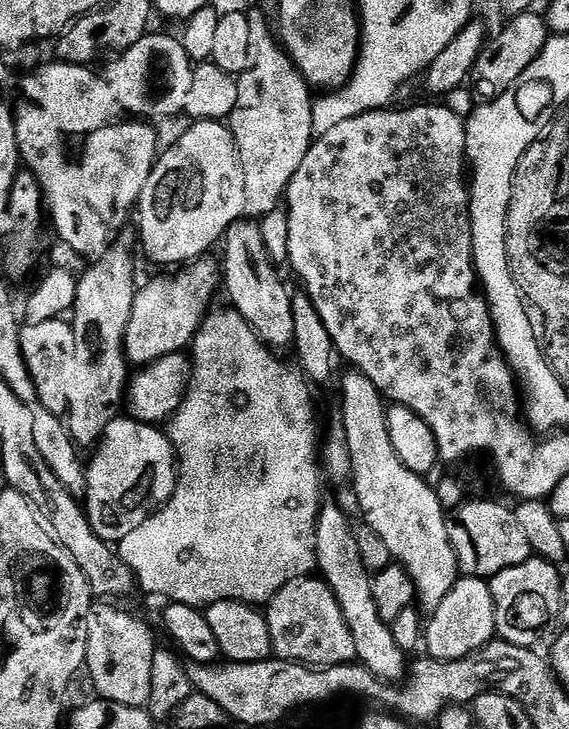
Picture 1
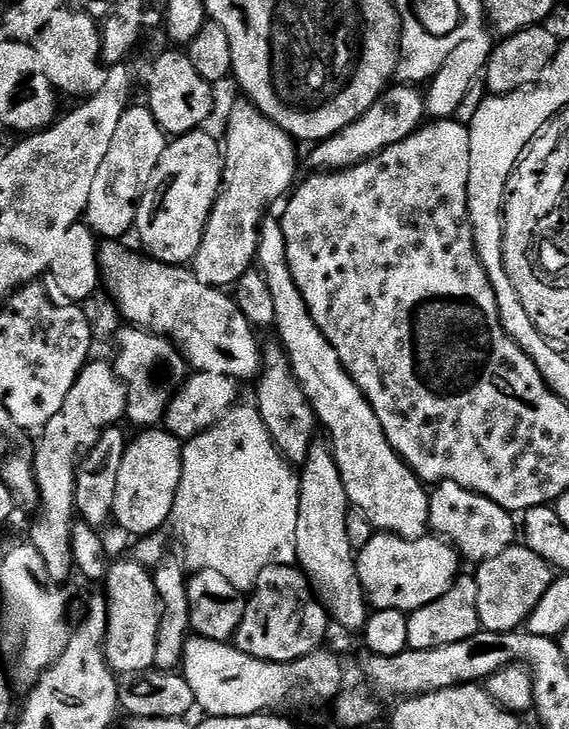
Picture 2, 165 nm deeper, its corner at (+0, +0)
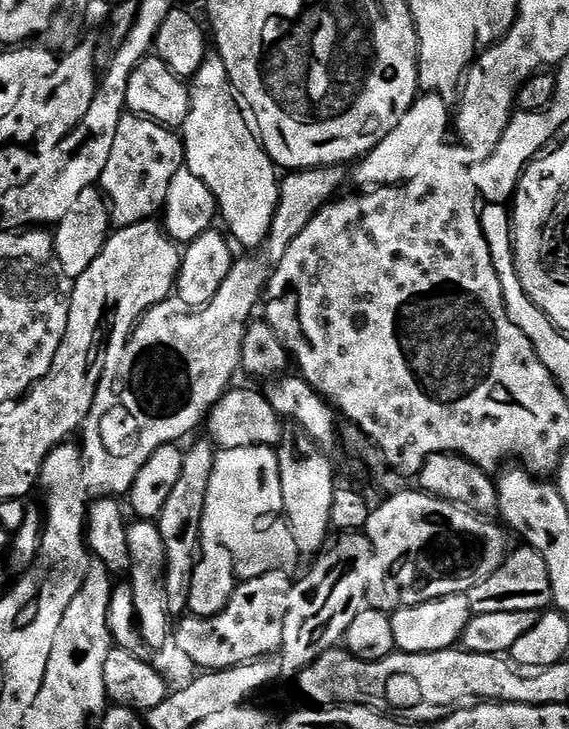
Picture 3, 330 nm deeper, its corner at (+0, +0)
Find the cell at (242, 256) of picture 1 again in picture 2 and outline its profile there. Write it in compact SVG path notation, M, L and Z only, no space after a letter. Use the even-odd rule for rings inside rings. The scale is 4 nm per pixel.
M265 343L262 348L262 371L255 381L256 400L254 407L260 412L262 422L285 460L293 466L302 466L310 448L318 439L318 421L294 370L283 344Z

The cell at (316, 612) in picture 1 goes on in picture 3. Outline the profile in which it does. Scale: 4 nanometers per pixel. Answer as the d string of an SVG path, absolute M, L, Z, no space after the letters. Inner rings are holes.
M277 570L241 579L230 602L218 615L185 615L175 625L174 648L176 644L177 650L190 663L197 664L200 670L233 668L239 664L248 664L251 660L259 660L261 656L271 656L279 652L284 614L289 601L286 595L290 588L288 574L287 571Z

